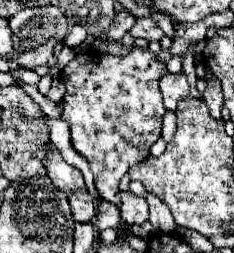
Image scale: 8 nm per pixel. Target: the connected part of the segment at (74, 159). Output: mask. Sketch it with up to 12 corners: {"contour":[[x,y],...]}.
{"contour":[[48,119],[50,139],[64,161],[82,171],[88,191],[94,189],[86,157],[72,145],[68,121]]}

